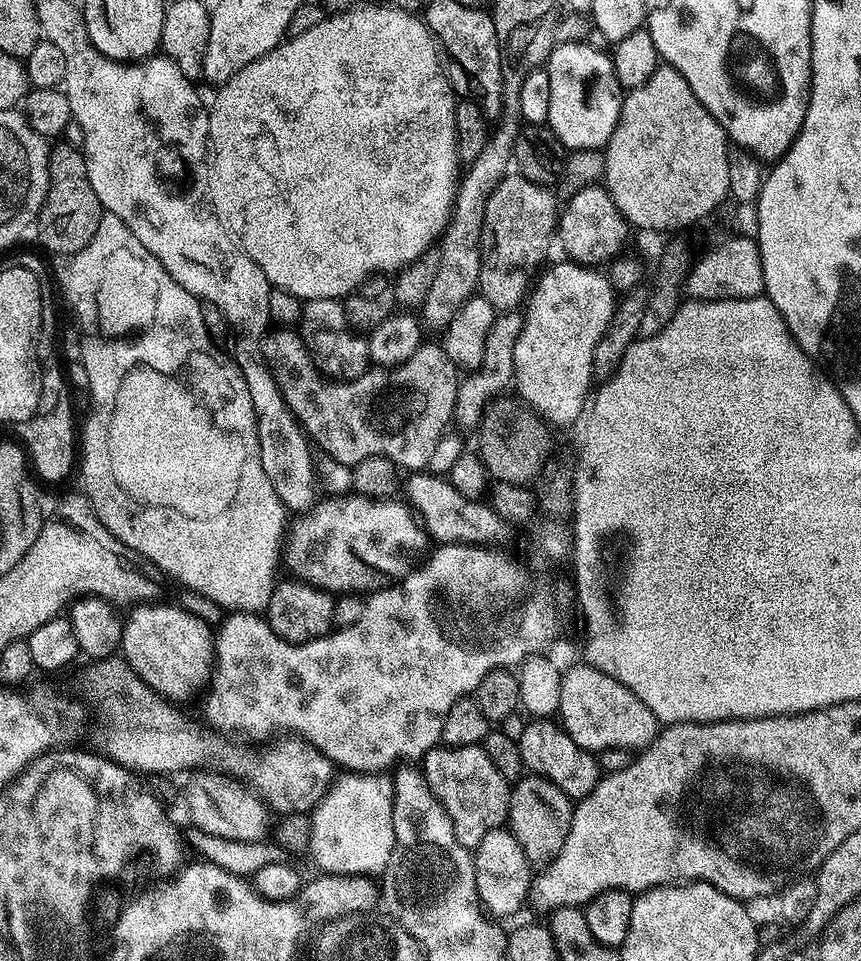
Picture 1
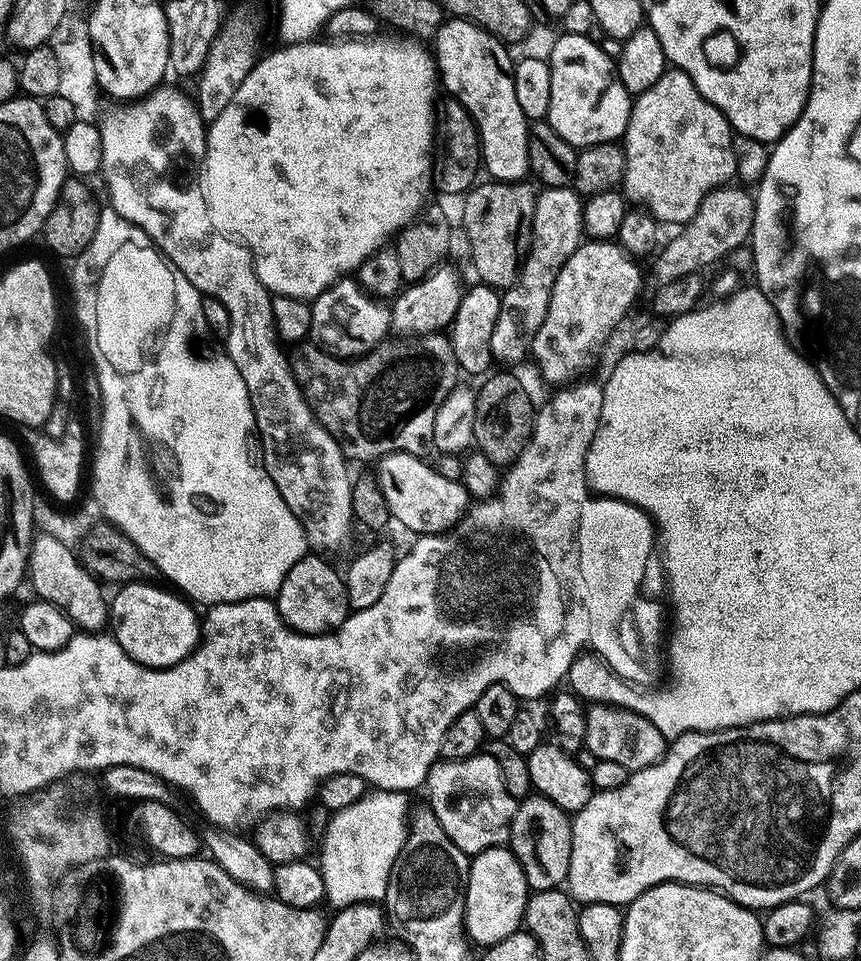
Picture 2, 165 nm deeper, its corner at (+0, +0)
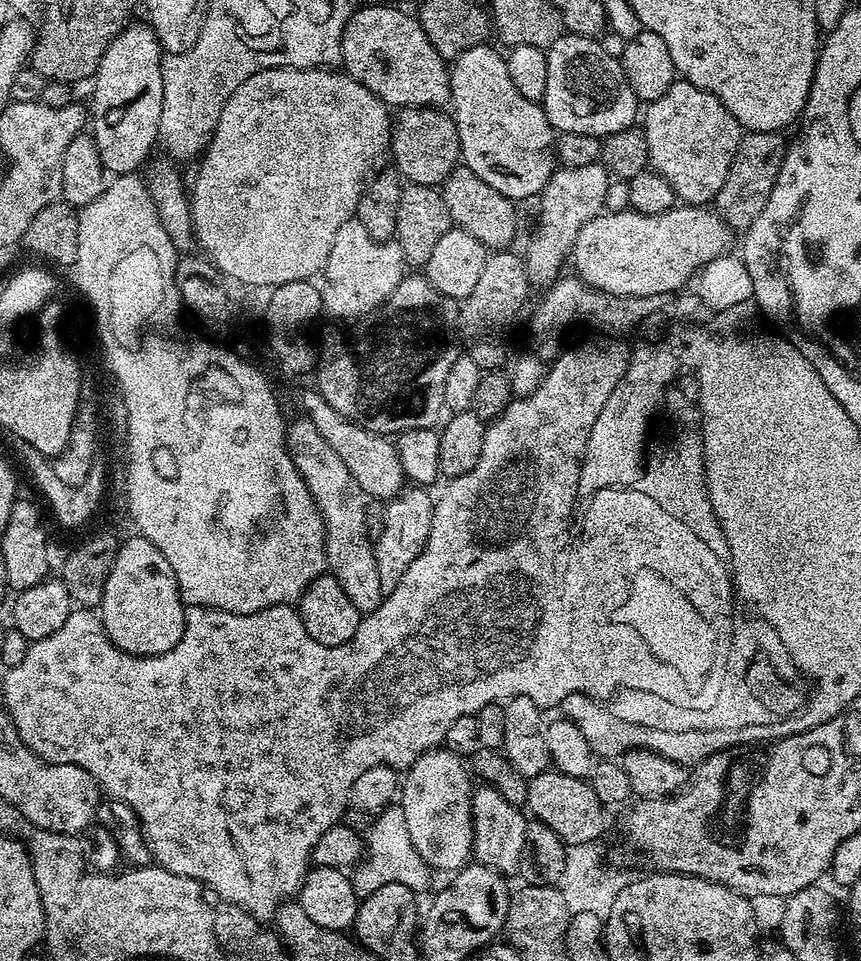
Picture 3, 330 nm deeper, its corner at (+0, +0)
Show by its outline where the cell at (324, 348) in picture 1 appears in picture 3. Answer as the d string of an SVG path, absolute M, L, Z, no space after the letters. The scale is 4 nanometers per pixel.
M358 218L348 220L332 240L328 260L322 269L324 312L336 320L360 320L375 313L394 294L406 275L404 255L395 242L381 242L366 234Z

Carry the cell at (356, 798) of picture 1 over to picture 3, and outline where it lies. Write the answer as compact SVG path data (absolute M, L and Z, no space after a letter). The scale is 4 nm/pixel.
M389 806L373 820L376 821L369 826L368 836L366 832L366 855L361 863L355 865L350 876L357 893L366 897L378 890L378 886L398 882L410 886L417 894L423 894L432 880L433 873L427 862L418 854L418 850L414 850L414 842L410 842L410 830L406 830L406 814L403 807Z

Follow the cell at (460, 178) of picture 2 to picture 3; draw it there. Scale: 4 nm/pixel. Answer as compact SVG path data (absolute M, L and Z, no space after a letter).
M401 107L395 113L392 125L392 143L390 145L390 157L396 165L395 171L408 184L421 184L431 188L443 185L448 175L461 163L460 139L456 122L451 111L443 107Z

